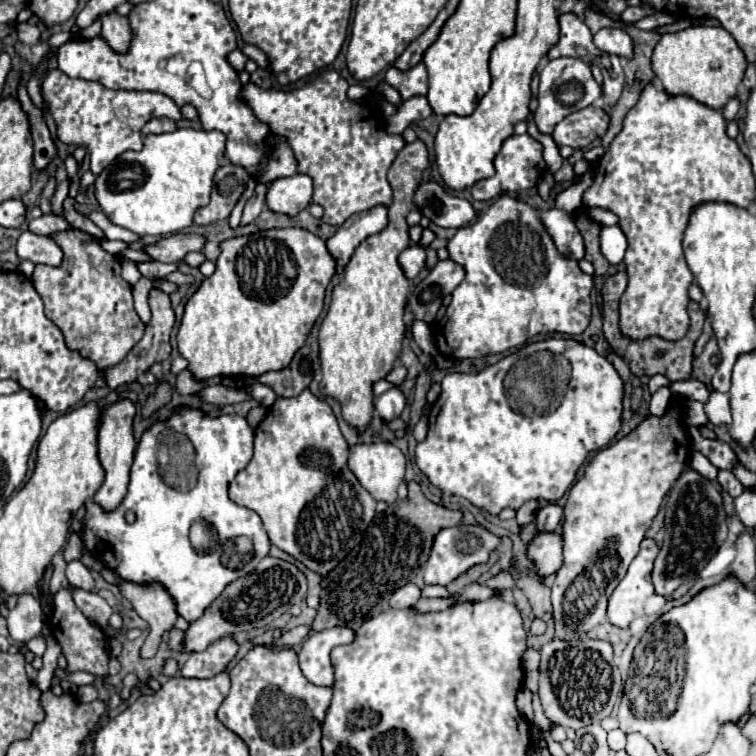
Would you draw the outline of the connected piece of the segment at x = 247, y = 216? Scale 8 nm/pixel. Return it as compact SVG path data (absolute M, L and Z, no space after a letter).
M258 184L256 190L254 190L254 196L244 206L244 214L242 214L240 226L246 226L246 224L250 224L250 222L254 222L258 218L258 214L264 208L264 196L266 196L266 186Z

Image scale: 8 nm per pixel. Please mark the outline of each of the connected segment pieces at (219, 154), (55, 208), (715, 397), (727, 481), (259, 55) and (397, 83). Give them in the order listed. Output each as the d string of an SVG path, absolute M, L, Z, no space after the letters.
M178 128L168 134L150 134L144 138L144 148L140 152L126 150L112 164L108 164L98 178L94 180L94 194L108 216L108 220L116 226L122 226L140 236L168 236L176 234L192 224L192 216L200 206L210 202L212 178L218 170L218 162L224 158L224 134L218 130L194 130L194 128Z
M62 180L58 186L56 186L56 190L54 190L54 194L52 194L52 214L56 214L56 216L60 216L62 214L62 204L64 204L64 200L66 200L66 196L68 196L68 180Z
M710 392L708 402L704 404L704 412L708 418L708 424L712 426L722 426L722 424L730 424L732 416L730 416L730 402L728 402L728 394L722 392Z
M720 470L716 480L720 482L722 489L728 492L728 494L730 494L733 498L736 498L742 494L742 484L734 478L734 474L732 474L730 470Z
M246 44L244 48L242 48L242 52L250 58L250 60L254 60L260 68L268 68L270 66L270 60L268 60L268 56L260 50L260 48L256 48L256 46L252 46L252 44Z
M418 62L414 68L402 72L396 66L390 66L386 70L386 82L396 88L402 96L402 100L408 100L412 96L426 96L428 90L428 76L424 62Z

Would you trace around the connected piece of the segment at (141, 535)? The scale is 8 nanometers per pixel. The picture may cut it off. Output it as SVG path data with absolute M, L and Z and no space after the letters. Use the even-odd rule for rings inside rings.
M176 408L172 418L166 424L154 424L150 430L144 432L136 454L134 454L134 466L130 474L130 486L124 502L116 512L104 512L98 508L98 504L88 502L86 504L86 524L84 524L84 546L90 550L94 556L98 556L106 564L106 554L114 554L114 562L106 564L112 568L120 578L130 580L130 582L162 582L170 590L172 598L176 603L178 614L189 623L198 620L202 612L222 594L222 590L234 582L240 576L250 574L256 564L268 554L270 550L270 540L266 530L262 528L262 520L254 510L246 510L238 504L234 504L228 498L228 480L236 476L238 470L246 468L246 464L252 458L252 444L254 444L254 432L248 426L246 418L238 414L228 414L228 416L218 416L218 418L208 418L200 410L190 410L190 408ZM134 510L136 512L136 522L128 524L126 522L126 512ZM196 520L208 520L214 530L218 532L220 546L224 546L230 538L238 536L248 536L254 546L254 564L246 564L242 568L230 570L220 562L222 552L206 554L200 556L192 548L188 540L188 530L192 522Z

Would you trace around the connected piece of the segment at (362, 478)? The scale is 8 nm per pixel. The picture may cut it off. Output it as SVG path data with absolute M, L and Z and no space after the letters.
M356 444L350 448L348 464L358 482L376 500L382 500L386 504L394 504L398 500L396 490L404 480L406 458L394 444Z

